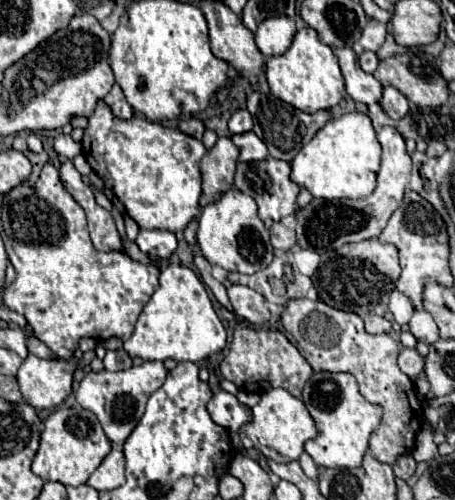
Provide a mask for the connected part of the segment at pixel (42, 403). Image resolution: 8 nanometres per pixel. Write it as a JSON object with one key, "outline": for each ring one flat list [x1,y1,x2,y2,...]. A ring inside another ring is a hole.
{"outline":[[27,355,17,371,19,391,33,409,55,409,71,393,73,371,73,361,45,361,35,355]]}

